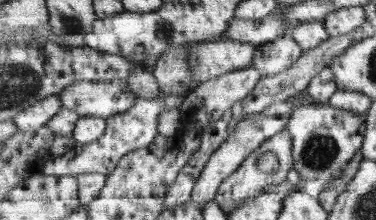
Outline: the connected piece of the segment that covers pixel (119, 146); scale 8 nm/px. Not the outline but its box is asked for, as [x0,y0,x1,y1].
[38,94,189,176]

